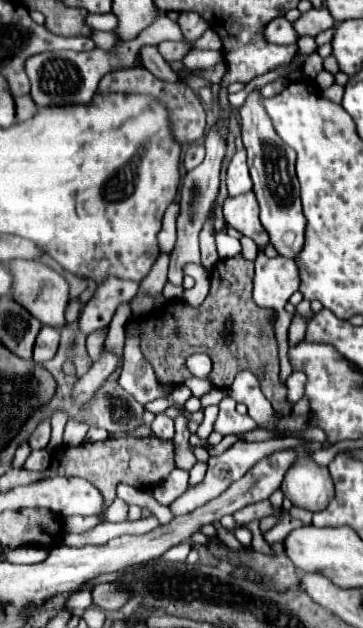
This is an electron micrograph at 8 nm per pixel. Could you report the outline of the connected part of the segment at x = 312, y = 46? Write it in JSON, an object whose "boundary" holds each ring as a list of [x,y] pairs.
{"boundary":[[[301,37],[299,39],[299,43],[297,43],[297,47],[299,47],[299,51],[297,51],[297,55],[311,55],[311,53],[315,53],[315,49],[317,49],[317,43],[315,43],[315,39],[313,37]]]}

